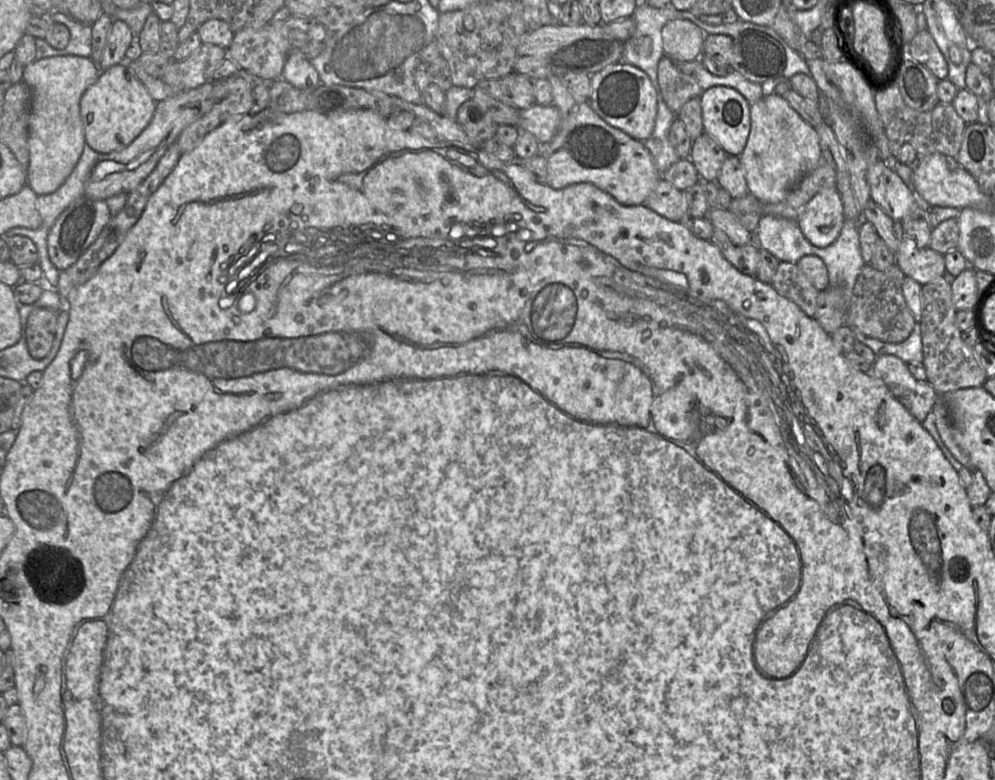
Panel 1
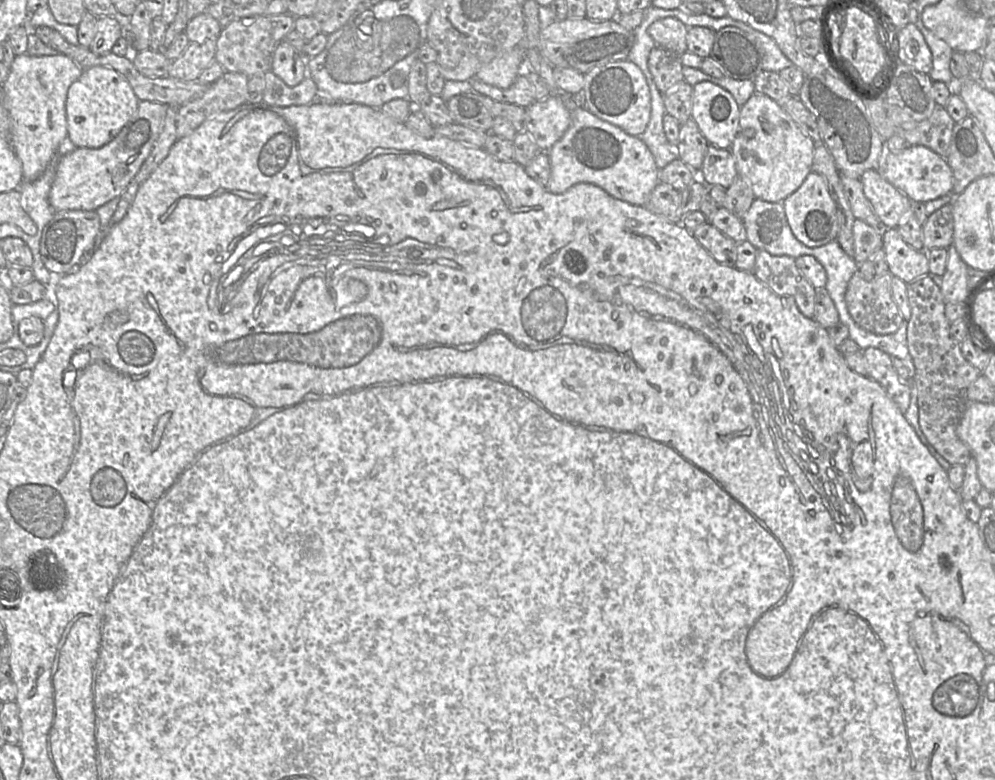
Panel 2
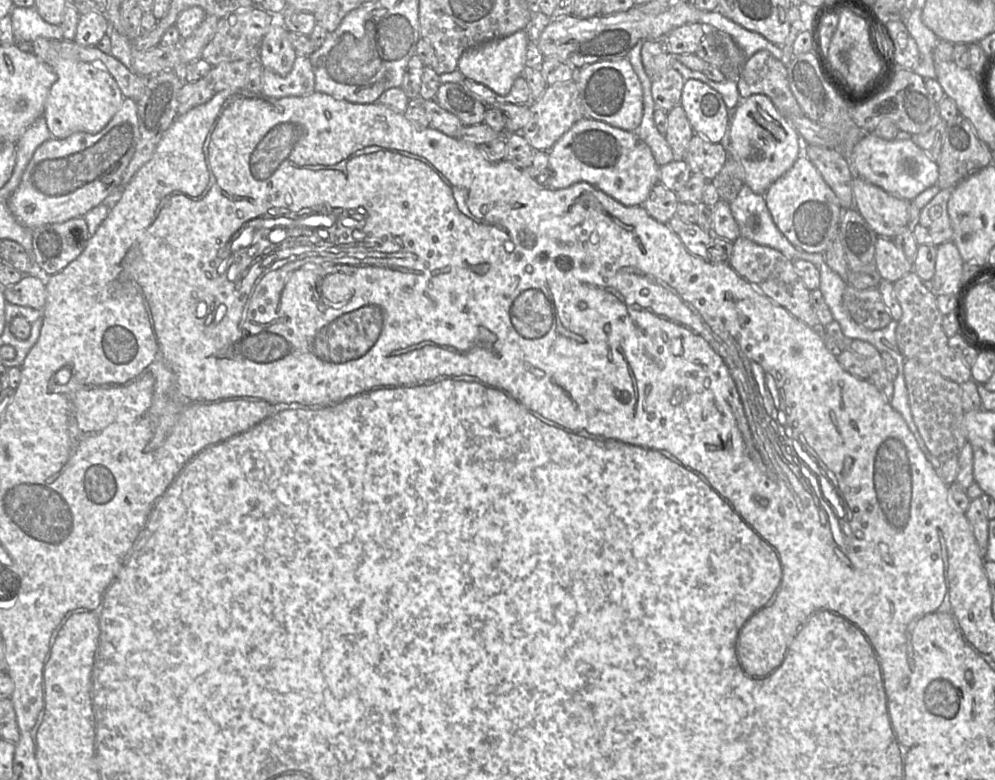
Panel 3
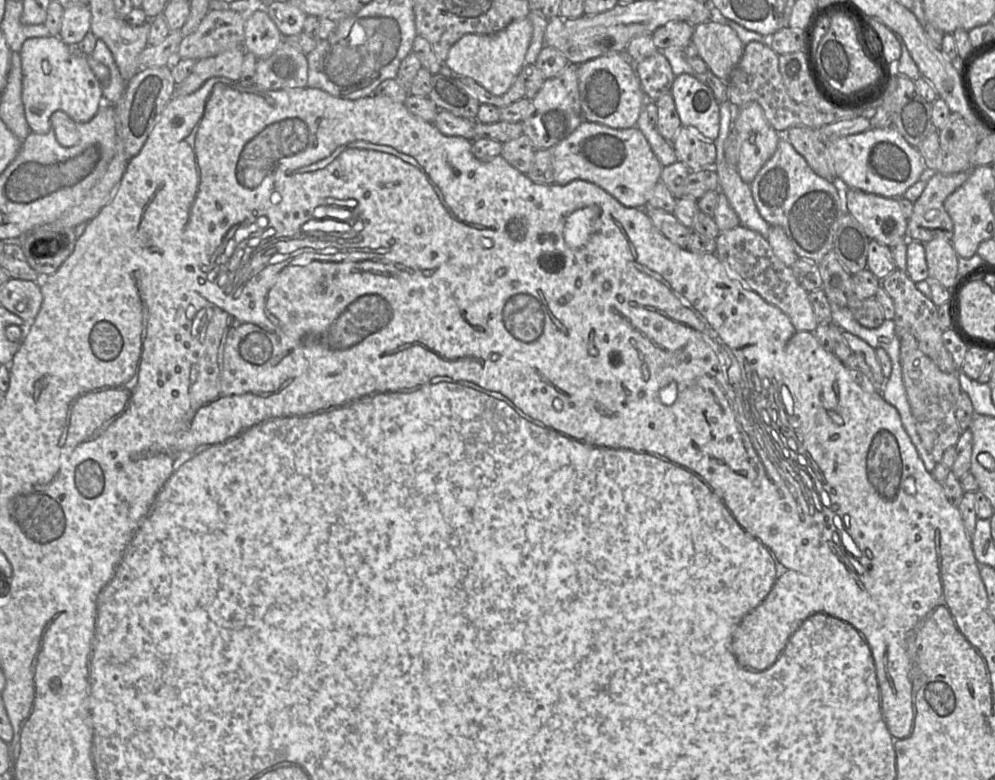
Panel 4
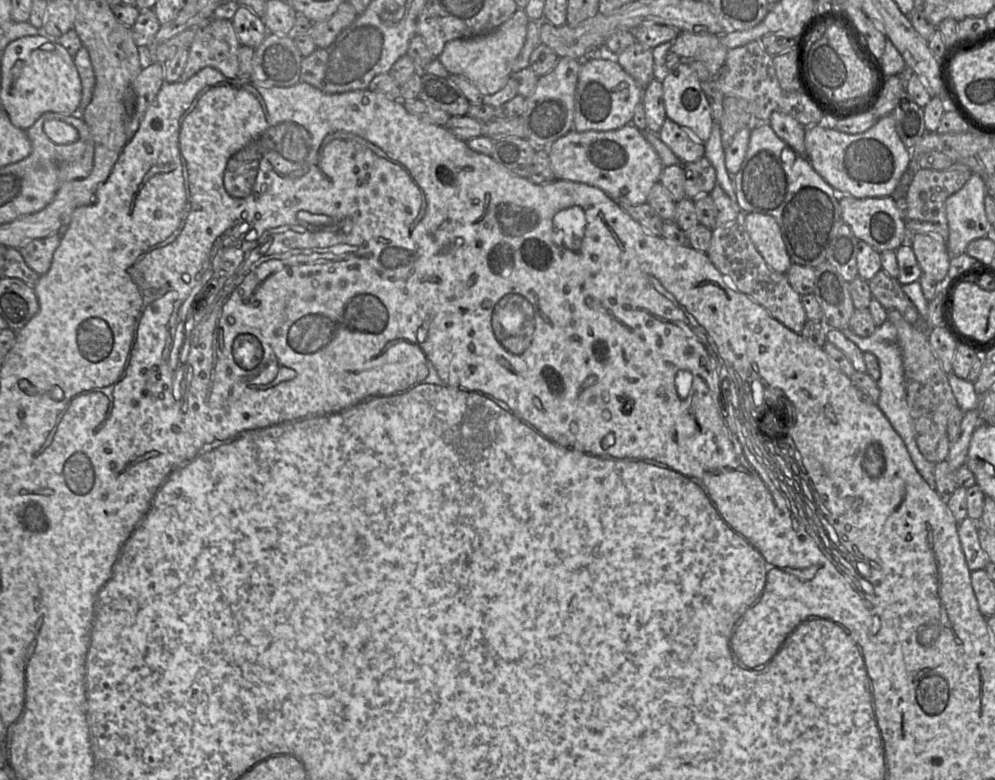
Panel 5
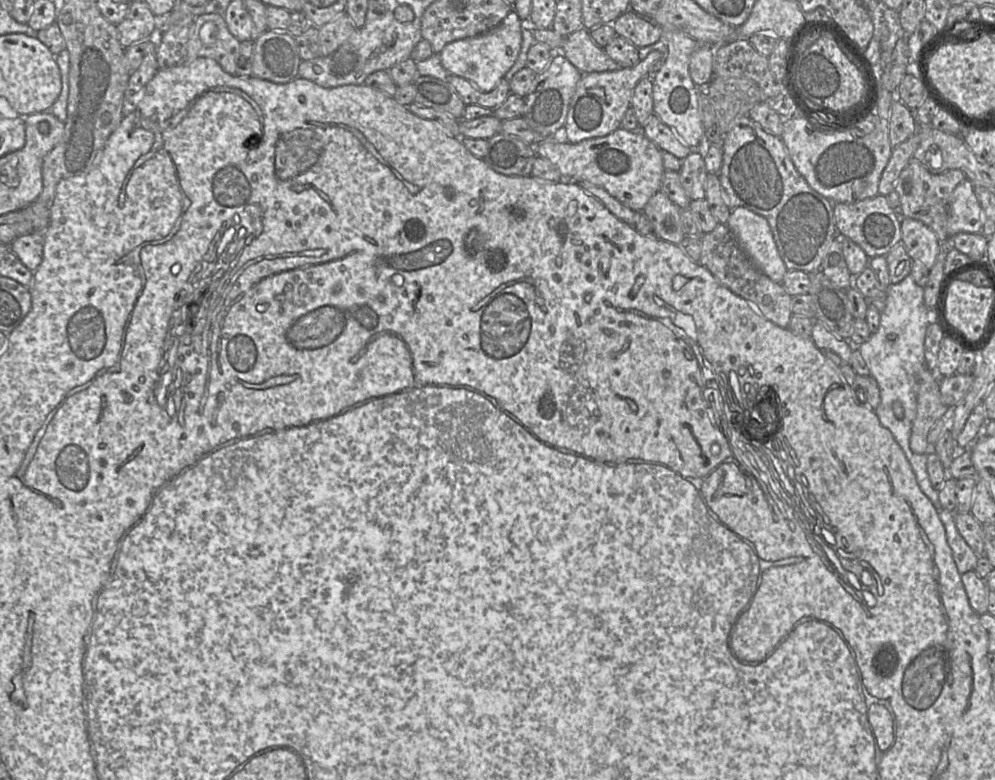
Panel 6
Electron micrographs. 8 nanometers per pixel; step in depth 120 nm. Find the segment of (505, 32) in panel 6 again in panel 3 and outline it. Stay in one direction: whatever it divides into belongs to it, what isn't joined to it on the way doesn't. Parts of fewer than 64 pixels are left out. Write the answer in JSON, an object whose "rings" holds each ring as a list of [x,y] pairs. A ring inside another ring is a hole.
{"rings":[[[526,29],[509,36],[493,39],[466,50],[458,61],[457,69],[468,79],[489,87],[499,95],[507,95],[516,78],[526,67],[529,36]]]}

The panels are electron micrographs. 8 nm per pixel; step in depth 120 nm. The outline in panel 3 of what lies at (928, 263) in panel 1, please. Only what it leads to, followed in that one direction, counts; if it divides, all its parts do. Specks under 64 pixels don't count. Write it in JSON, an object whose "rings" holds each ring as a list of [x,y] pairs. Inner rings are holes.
{"rings":[[[877,238],[874,263],[882,280],[892,283],[913,271],[913,264],[890,238]]]}

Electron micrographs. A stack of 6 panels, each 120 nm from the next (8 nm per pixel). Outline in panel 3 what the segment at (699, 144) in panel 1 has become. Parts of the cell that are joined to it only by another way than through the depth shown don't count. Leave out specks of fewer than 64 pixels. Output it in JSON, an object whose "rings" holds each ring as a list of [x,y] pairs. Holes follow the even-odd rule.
{"rings":[[[677,106],[667,113],[668,126],[665,138],[669,143],[675,160],[684,160],[689,143],[696,134],[682,106]]]}

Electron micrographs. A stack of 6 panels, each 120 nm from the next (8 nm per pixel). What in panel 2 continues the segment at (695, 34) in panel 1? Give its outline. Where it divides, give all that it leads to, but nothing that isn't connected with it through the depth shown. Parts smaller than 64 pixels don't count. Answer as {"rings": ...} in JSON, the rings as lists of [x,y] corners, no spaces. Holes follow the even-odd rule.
{"rings":[[[668,17],[654,22],[649,27],[649,34],[657,46],[680,56],[687,52],[688,29],[680,20]]]}

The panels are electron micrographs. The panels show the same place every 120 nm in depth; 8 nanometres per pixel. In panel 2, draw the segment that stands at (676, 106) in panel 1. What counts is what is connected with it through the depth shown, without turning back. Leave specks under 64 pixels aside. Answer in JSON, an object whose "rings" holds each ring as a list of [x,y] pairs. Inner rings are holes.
{"rings":[[[656,46],[649,54],[648,67],[656,87],[661,93],[683,81],[682,64],[679,55]]]}

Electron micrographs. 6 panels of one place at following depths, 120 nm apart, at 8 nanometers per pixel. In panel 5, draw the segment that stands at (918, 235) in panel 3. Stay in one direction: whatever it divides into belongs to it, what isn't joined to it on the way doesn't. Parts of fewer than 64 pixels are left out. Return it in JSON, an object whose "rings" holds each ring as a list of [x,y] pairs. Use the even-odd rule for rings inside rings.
{"rings":[[[953,164],[950,168],[945,170],[918,169],[904,197],[907,202],[905,224],[908,233],[937,233],[946,243],[949,229],[945,202],[948,197],[963,187],[971,175],[971,170],[962,164]]]}

